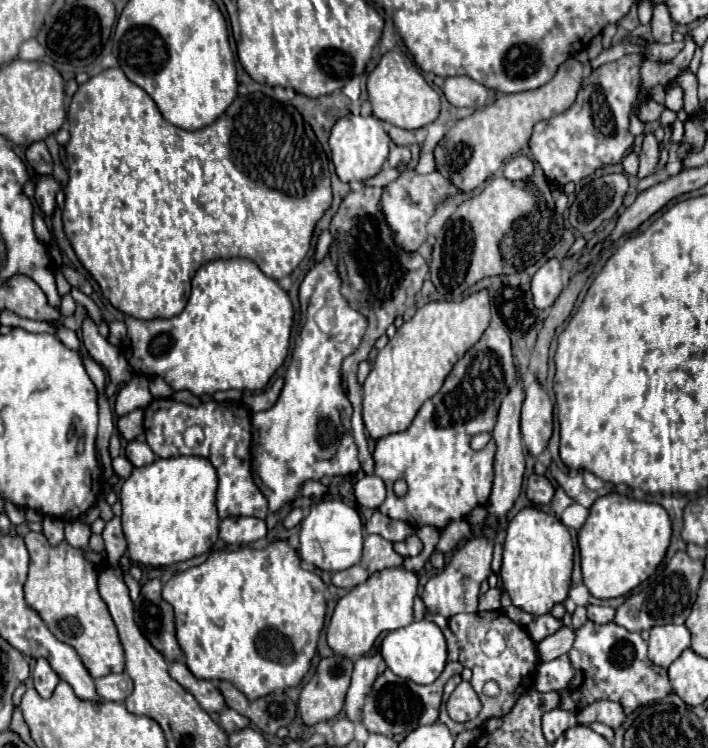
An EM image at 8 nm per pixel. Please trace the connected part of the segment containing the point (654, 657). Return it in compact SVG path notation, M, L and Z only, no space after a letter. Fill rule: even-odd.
M664 624L654 626L648 638L648 658L658 666L668 668L690 646L690 632L686 626Z

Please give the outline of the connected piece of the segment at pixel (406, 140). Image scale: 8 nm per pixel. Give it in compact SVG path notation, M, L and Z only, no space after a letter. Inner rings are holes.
M390 126L390 128L388 128L388 136L390 136L390 140L392 140L394 144L398 144L398 146L412 146L412 144L418 142L416 132L404 130L404 128L398 128L398 126Z

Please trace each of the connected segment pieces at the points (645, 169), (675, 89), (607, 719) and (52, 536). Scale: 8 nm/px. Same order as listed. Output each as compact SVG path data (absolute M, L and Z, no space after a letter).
M646 132L644 142L642 142L642 152L640 152L638 178L652 174L656 170L656 162L658 162L658 140L652 132Z
M674 84L674 86L666 92L666 108L674 110L674 112L682 110L682 90L680 90L680 86Z
M598 700L598 702L592 702L586 708L582 708L576 714L576 718L578 718L578 724L584 724L584 726L590 722L602 722L610 728L618 728L624 722L626 714L624 714L620 702Z
M44 516L44 520L42 520L42 532L50 540L50 544L56 546L56 544L60 544L64 540L64 522L58 520L58 518Z

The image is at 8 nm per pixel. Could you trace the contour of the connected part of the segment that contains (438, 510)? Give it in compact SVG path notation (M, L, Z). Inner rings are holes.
M490 326L482 334L482 338L454 364L440 392L422 404L412 424L404 432L388 434L376 442L376 448L372 454L376 462L374 474L384 480L386 492L388 492L386 500L382 502L378 510L390 518L404 520L412 524L414 528L428 524L442 530L448 522L466 518L466 514L474 506L484 506L488 502L492 480L494 480L492 464L496 454L496 442L490 440L482 450L472 450L470 440L474 434L480 434L480 432L492 434L500 402L508 394L508 390L514 386L514 380L516 380L516 366L514 366L514 358L510 350L510 338L506 330ZM400 478L406 480L408 484L408 492L404 498L396 498L396 494L392 492L392 484Z

